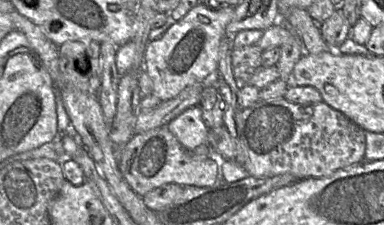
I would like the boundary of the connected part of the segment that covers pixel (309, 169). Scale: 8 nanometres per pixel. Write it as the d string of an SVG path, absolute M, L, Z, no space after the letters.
M284 98L258 101L252 107L242 109L237 122L237 132L245 153L243 167L253 177L266 178L277 175L292 175L297 180L326 177L364 160L365 131L350 121L341 112L325 102L302 106Z

